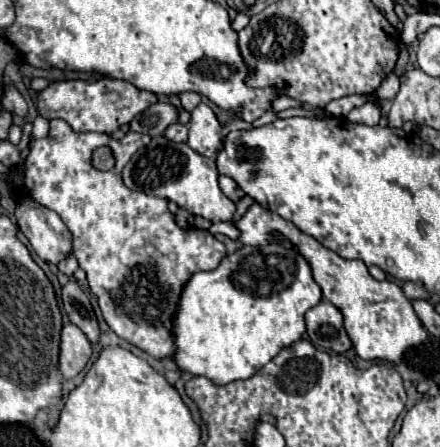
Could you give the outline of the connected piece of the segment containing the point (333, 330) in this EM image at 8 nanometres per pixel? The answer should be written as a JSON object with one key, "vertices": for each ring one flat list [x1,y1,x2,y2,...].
{"vertices":[[321,299,319,305,311,307,305,313,305,325,309,341,315,347,335,353,345,353,351,349,351,341,343,329,343,315,329,301]]}

